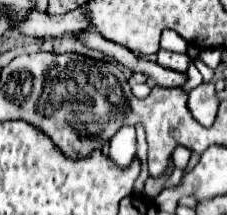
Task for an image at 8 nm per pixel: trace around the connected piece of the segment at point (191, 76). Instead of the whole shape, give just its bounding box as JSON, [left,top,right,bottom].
[181,60,203,93]

